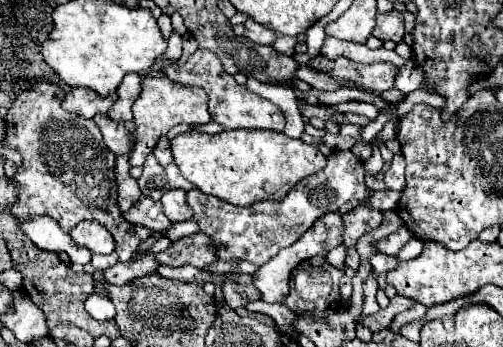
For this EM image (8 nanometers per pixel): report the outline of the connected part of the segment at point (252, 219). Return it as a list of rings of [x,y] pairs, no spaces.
[[[334,150],[328,156],[326,168],[298,182],[298,186],[294,186],[282,202],[258,202],[258,206],[238,208],[214,196],[202,194],[198,188],[192,188],[186,196],[190,208],[194,210],[194,218],[200,222],[200,230],[214,238],[220,260],[248,260],[258,266],[274,258],[278,250],[292,246],[322,214],[336,212],[346,202],[358,200],[376,210],[392,210],[400,200],[400,192],[370,190],[364,182],[364,162],[350,150]]]

